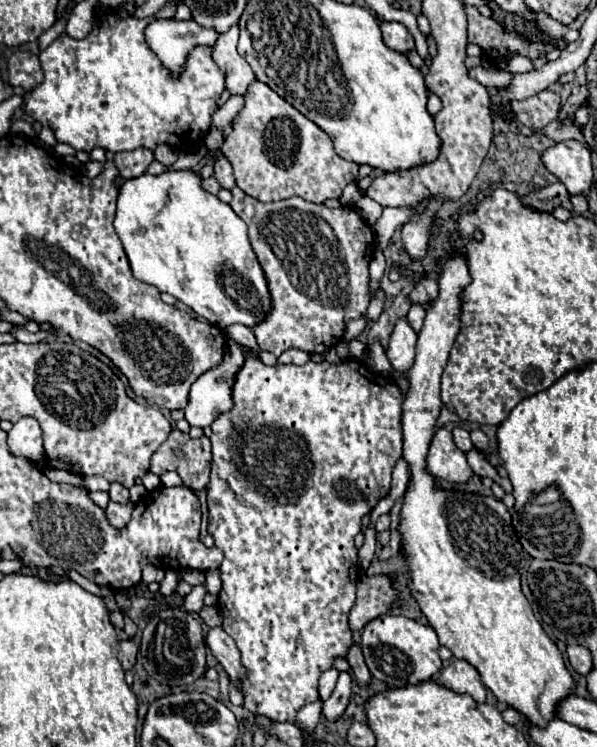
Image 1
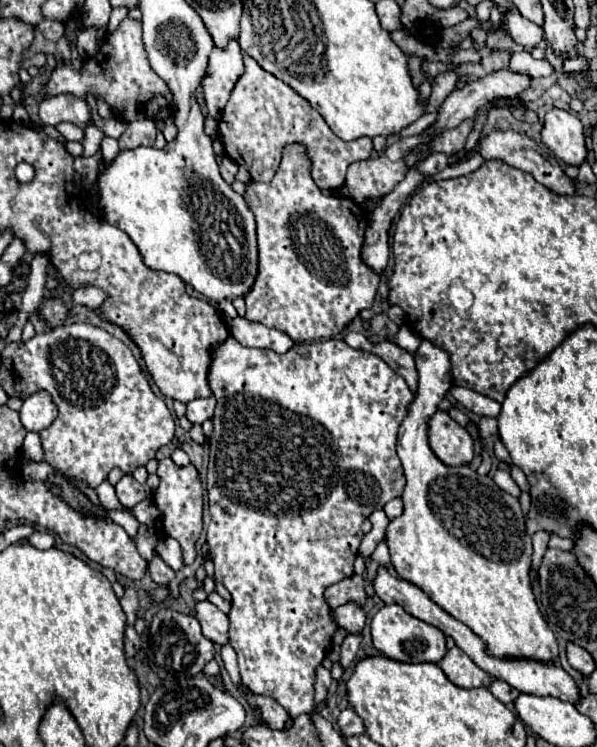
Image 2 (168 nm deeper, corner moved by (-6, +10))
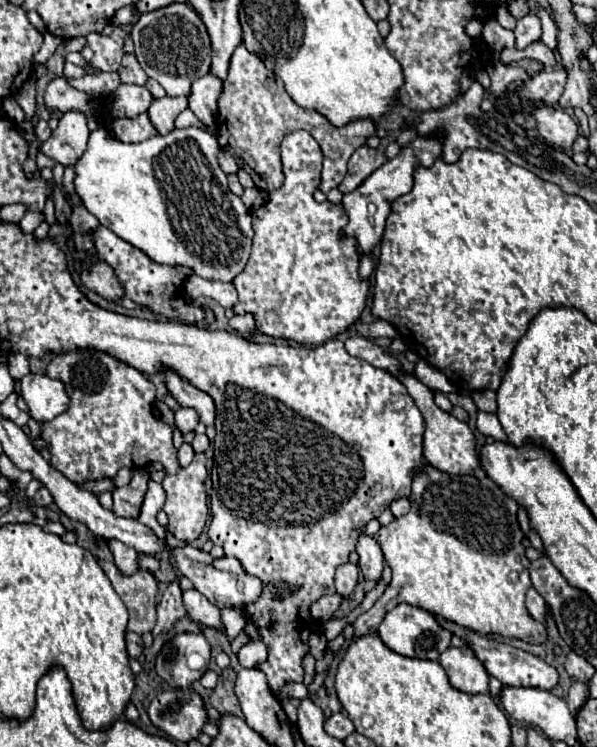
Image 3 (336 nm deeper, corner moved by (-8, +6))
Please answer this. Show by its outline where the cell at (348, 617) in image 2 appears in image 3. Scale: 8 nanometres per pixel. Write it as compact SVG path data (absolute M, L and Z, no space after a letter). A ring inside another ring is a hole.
M342 564L338 566L336 570L336 592L340 596L350 596L356 588L356 582L358 582L358 566L356 564Z

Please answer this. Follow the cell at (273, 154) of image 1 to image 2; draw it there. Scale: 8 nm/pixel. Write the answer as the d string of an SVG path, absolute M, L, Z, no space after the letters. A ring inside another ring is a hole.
M244 54L244 74L238 78L218 122L218 136L224 144L226 156L230 156L236 164L246 166L256 182L270 182L274 178L280 166L282 148L288 142L306 144L312 160L312 178L320 190L334 190L342 186L346 168L372 154L372 138L356 138L356 142L336 138L324 118L320 118L320 114L312 110L304 98L300 98L288 84L262 70L248 54Z

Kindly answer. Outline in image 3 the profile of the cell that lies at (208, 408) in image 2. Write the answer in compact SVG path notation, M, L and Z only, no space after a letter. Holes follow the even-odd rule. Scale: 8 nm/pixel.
M180 408L176 412L176 426L180 432L192 432L198 426L198 412L194 408Z

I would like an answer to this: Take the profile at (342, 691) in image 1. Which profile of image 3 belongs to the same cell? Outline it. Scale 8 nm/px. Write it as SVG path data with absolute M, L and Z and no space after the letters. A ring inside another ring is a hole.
M424 462L420 468L416 468L416 470L412 472L412 478L414 478L414 480L412 480L412 494L410 494L410 504L412 504L412 506L410 506L410 512L408 512L406 516L402 516L402 518L394 518L388 526L382 526L380 532L378 532L378 536L376 536L376 540L378 540L382 552L384 552L384 558L386 558L386 562L388 562L390 568L392 568L392 582L388 584L386 592L376 600L376 604L374 604L368 612L364 612L364 614L360 614L360 616L356 618L356 622L354 622L354 638L360 638L360 636L370 634L370 632L376 632L376 628L378 628L378 624L382 622L384 614L386 614L388 610L392 610L396 604L406 602L406 604L412 604L412 606L420 606L420 608L424 608L424 610L428 610L428 612L432 612L432 614L436 614L436 616L440 616L440 618L444 618L444 620L456 622L456 624L460 624L460 626L464 626L464 628L470 628L470 630L474 630L474 632L478 632L478 634L498 634L498 636L504 636L504 638L518 638L518 640L522 640L522 642L542 644L542 642L548 638L548 636L546 636L546 628L544 628L544 624L536 622L536 620L528 614L526 604L524 604L524 600L526 600L526 590L528 590L532 584L530 584L530 576L528 576L530 560L526 558L526 548L524 548L524 544L522 544L524 532L520 530L520 524L518 524L518 520L516 520L518 502L512 500L510 496L506 496L506 494L502 492L502 488L500 488L498 484L494 484L490 478L478 480L478 478L472 476L472 474L470 474L470 476L452 476L452 474L446 474L446 472L442 472L442 470L434 468L434 466L430 466L428 462ZM512 572L518 572L518 580L516 580L516 582L510 580L510 574L512 574Z

